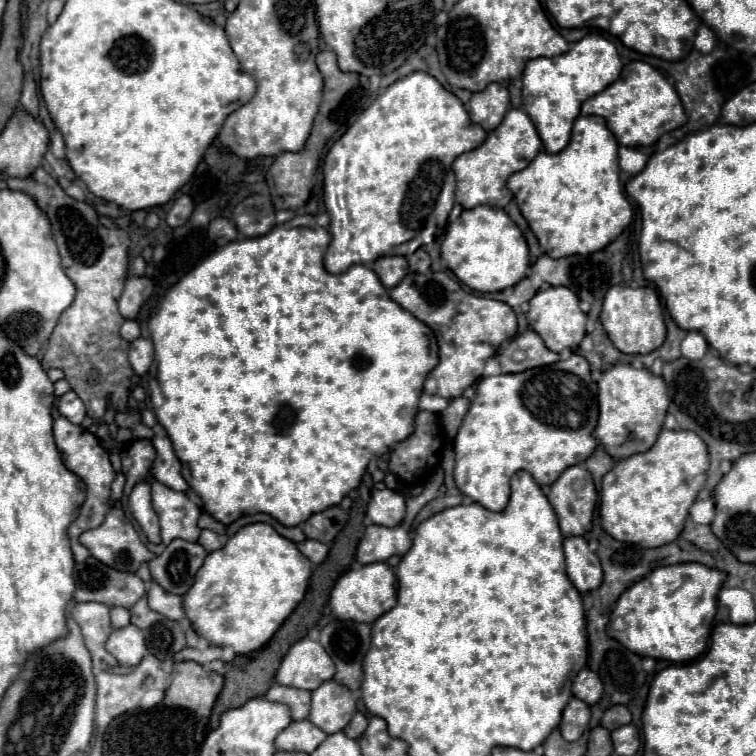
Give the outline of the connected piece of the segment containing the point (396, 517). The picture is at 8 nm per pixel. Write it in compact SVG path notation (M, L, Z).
M390 488L376 490L366 508L368 518L380 526L398 526L404 518L404 512L406 512L404 496Z

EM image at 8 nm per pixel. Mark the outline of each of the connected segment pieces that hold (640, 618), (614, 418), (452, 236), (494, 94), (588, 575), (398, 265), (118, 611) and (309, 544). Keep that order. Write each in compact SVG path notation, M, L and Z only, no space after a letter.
M696 562L656 568L618 598L607 634L638 656L672 662L703 656L709 648L716 596L724 578L724 572Z
M616 364L602 372L598 380L599 418L593 436L616 460L642 454L652 448L660 434L668 402L666 384L660 376L654 376L646 368Z
M492 206L462 210L460 218L448 224L440 254L460 282L484 294L500 292L504 288L518 284L530 268L528 246L518 226L508 218L504 210Z
M490 84L486 92L474 92L470 98L470 118L486 132L498 128L508 110L510 110L510 96L506 86L502 84Z
M582 536L564 538L564 556L566 556L568 578L580 590L580 594L592 592L600 586L602 568L598 556L590 552L588 542Z
M384 256L382 260L376 260L372 268L386 288L394 288L408 274L408 262L404 256Z
M110 608L110 620L112 620L112 628L118 630L118 628L124 628L130 624L130 610L128 608Z
M304 540L304 542L300 542L300 544L298 544L298 550L300 550L310 562L314 562L314 564L320 564L320 562L326 558L326 554L328 554L328 546L322 544L322 542L316 542L316 540Z

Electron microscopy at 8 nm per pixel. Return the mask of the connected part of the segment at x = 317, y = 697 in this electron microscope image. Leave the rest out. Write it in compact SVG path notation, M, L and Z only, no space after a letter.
M328 680L312 692L312 708L308 720L326 734L334 734L344 730L354 712L356 712L354 694L346 686Z

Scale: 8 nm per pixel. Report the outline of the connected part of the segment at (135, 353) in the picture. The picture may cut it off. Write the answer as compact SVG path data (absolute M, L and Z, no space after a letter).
M138 338L130 342L130 352L128 352L130 364L136 374L146 374L154 358L154 348L152 341L147 338Z

